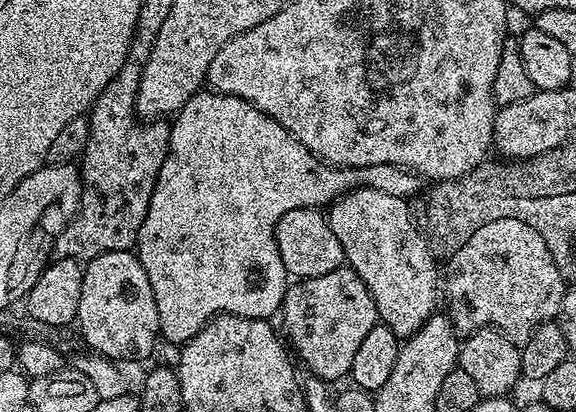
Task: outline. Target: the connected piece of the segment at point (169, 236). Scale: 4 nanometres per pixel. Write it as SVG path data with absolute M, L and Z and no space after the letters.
M204 88L198 94L194 94L185 105L180 108L174 115L173 121L170 123L171 139L169 140L169 148L165 156L165 164L161 164L161 172L157 176L157 184L153 188L153 200L149 200L149 212L145 212L145 220L141 224L141 232L139 233L139 241L137 243L137 257L141 265L145 268L145 276L149 276L149 284L153 288L153 300L157 300L157 320L159 321L159 333L162 341L176 342L182 344L195 336L204 324L216 318L219 314L236 314L237 316L245 316L246 318L265 318L270 319L271 314L278 315L280 313L283 297L289 285L289 275L285 264L281 264L281 252L277 252L277 240L275 239L275 229L277 228L277 220L281 220L281 216L285 216L285 212L293 212L293 208L327 208L336 198L340 198L343 194L348 194L350 190L358 190L360 186L365 188L377 188L381 192L387 193L389 196L397 196L408 200L414 199L420 193L421 183L420 175L414 170L406 170L404 166L394 166L393 164L369 164L368 166L330 166L324 162L322 158L317 157L313 152L309 152L309 148L305 148L305 144L301 144L301 140L294 138L281 124L277 124L277 120L273 120L265 112L261 112L253 104L249 104L245 100L241 100L232 94L220 94L210 88Z

